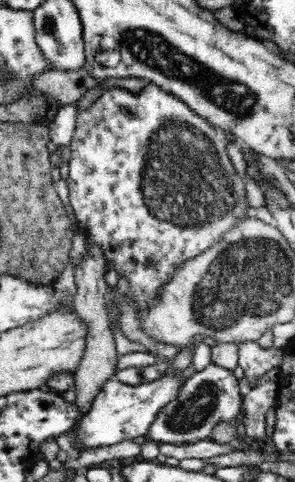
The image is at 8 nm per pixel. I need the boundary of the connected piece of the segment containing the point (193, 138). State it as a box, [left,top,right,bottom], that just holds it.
[66,81,250,315]

